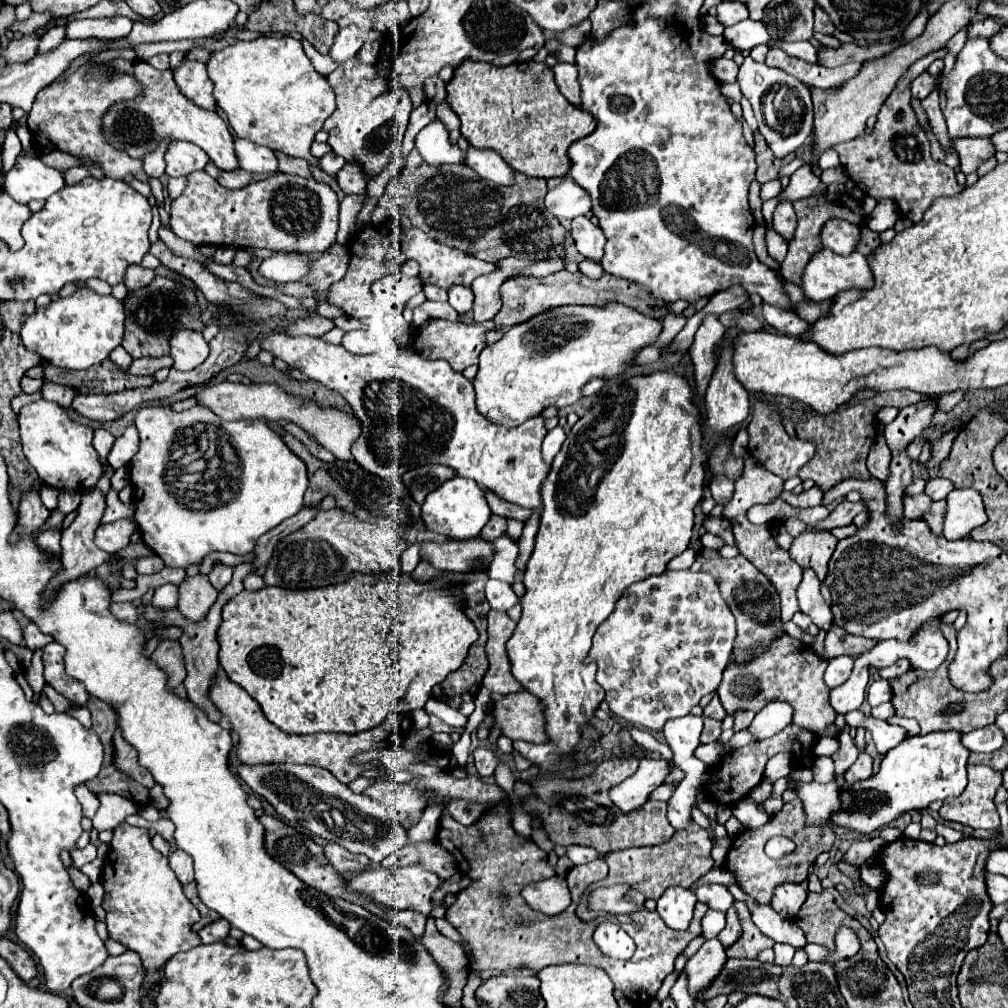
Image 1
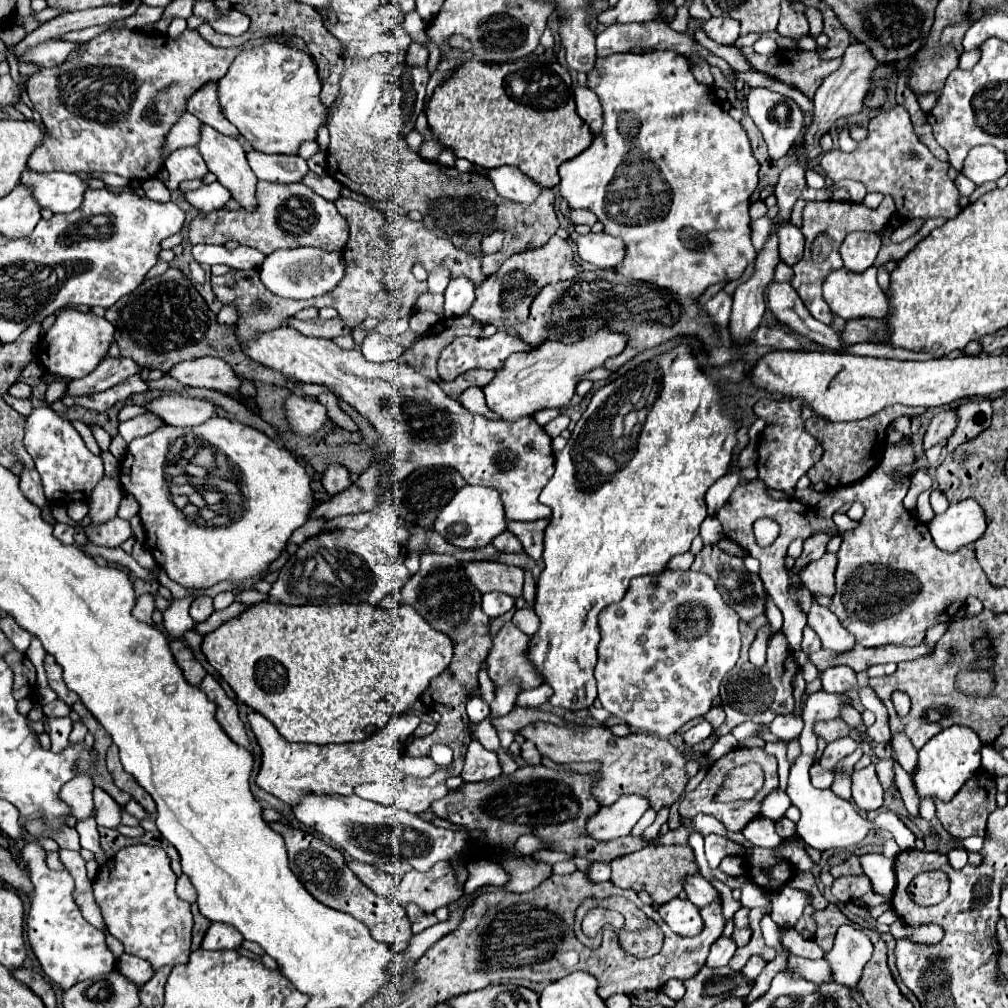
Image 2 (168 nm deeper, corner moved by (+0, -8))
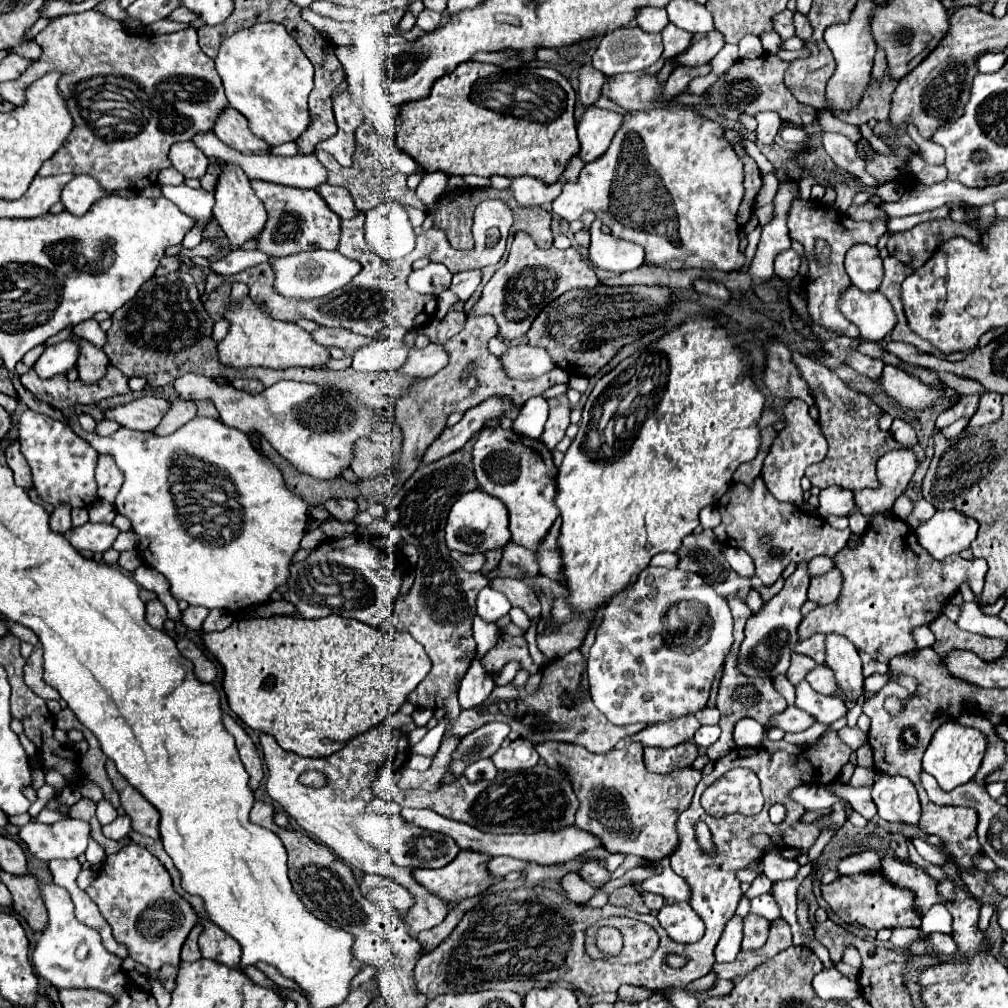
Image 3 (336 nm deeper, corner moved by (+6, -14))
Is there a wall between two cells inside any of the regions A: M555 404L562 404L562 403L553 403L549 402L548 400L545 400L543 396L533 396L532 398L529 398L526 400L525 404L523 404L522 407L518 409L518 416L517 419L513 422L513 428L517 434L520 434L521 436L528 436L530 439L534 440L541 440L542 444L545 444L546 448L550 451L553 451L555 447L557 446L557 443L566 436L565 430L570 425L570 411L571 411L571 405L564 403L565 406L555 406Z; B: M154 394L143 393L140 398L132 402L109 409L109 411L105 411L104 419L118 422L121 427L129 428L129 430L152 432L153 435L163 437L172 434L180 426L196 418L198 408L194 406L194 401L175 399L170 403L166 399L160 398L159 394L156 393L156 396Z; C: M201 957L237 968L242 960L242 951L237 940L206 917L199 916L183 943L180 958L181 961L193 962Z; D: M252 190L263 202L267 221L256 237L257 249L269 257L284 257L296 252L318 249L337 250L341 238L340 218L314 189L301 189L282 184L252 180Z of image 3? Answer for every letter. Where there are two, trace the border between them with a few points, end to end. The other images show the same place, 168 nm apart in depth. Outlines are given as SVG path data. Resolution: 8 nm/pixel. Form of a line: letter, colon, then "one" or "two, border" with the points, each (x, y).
A: two, border (551, 404), (546, 421), (540, 438)
B: two, border (170, 403), (164, 416), (152, 431)
C: two, border (198, 920), (202, 930), (197, 937), (197, 944), (202, 956)
D: one

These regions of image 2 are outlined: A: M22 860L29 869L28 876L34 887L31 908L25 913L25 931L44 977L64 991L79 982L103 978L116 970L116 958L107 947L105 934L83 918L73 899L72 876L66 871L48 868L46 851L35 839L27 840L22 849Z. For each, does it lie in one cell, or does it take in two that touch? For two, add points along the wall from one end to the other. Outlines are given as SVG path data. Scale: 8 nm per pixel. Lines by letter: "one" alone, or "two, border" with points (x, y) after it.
A: one

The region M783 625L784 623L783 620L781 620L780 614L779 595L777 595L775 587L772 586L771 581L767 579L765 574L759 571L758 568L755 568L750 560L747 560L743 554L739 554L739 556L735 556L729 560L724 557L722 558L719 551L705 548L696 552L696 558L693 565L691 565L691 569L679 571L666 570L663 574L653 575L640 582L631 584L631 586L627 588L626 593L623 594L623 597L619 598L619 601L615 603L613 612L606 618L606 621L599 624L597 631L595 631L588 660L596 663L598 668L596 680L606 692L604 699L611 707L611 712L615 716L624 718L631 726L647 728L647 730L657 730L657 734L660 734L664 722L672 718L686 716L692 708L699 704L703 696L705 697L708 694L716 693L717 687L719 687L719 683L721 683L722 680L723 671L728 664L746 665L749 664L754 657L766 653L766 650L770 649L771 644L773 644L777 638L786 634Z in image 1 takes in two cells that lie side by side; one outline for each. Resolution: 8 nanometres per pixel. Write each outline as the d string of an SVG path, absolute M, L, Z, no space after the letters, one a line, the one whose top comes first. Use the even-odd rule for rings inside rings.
M708 548L696 552L696 558L691 565L692 572L710 574L718 584L720 594L736 620L736 636L734 639L730 663L746 665L770 649L771 644L786 634L780 614L780 598L771 581L758 568L739 554L731 560L722 558L717 550Z
M691 569L679 571L666 570L663 574L645 578L640 582L631 584L631 586L627 588L623 597L619 598L619 601L615 603L613 612L606 618L606 621L599 624L597 631L595 631L591 649L588 654L588 660L596 663L598 668L596 680L606 692L604 699L611 707L611 712L615 716L624 718L631 726L634 725L639 728L647 728L647 730L657 730L657 734L660 734L664 722L672 718L686 716L690 713L692 708L699 704L703 696L705 697L708 694L716 693L717 687L719 687L719 683L721 683L722 680L723 671L725 667L730 664L735 636L736 620L731 610L727 607L725 600L723 600L715 578L707 573L692 572Z

